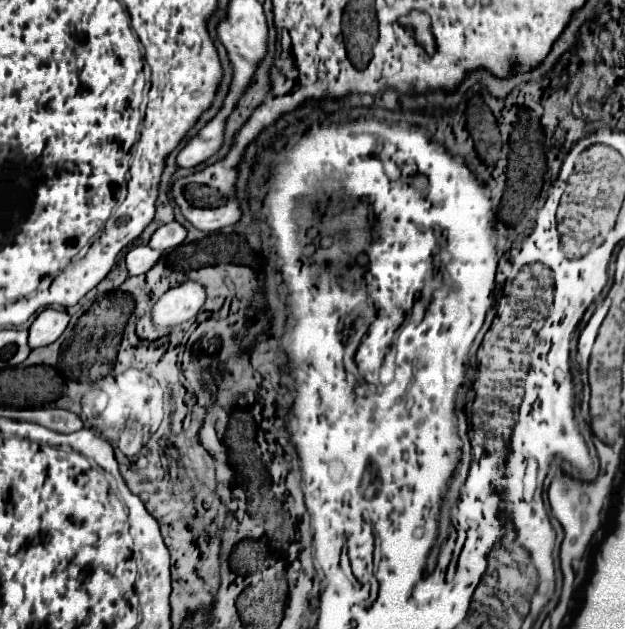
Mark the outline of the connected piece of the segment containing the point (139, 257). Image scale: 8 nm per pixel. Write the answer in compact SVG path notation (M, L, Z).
M138 245L128 251L126 267L128 267L130 275L144 275L160 261L160 257L162 257L162 251L152 249L148 245Z

